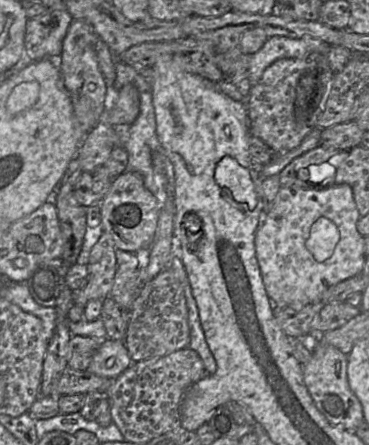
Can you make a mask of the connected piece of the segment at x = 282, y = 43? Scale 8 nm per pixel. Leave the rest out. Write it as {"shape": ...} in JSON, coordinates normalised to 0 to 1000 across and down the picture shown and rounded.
{"shape":[[[740,81],[726,83],[715,101],[691,119],[675,124],[675,153],[669,173],[680,196],[699,187],[715,157],[756,133],[813,133],[846,117],[886,121],[889,97],[824,81],[810,88]]]}

